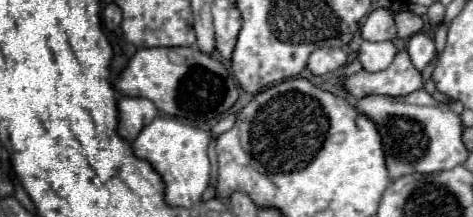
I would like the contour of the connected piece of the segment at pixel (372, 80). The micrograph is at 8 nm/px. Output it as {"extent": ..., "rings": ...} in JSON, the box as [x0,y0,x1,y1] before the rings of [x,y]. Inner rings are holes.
{"extent":[344,51,422,99],"rings":[[[406,51],[398,53],[394,63],[386,71],[368,73],[362,69],[344,81],[344,89],[354,99],[360,99],[366,95],[400,97],[400,95],[408,95],[420,87],[422,87],[422,77],[420,77],[420,73],[416,73]]]}

